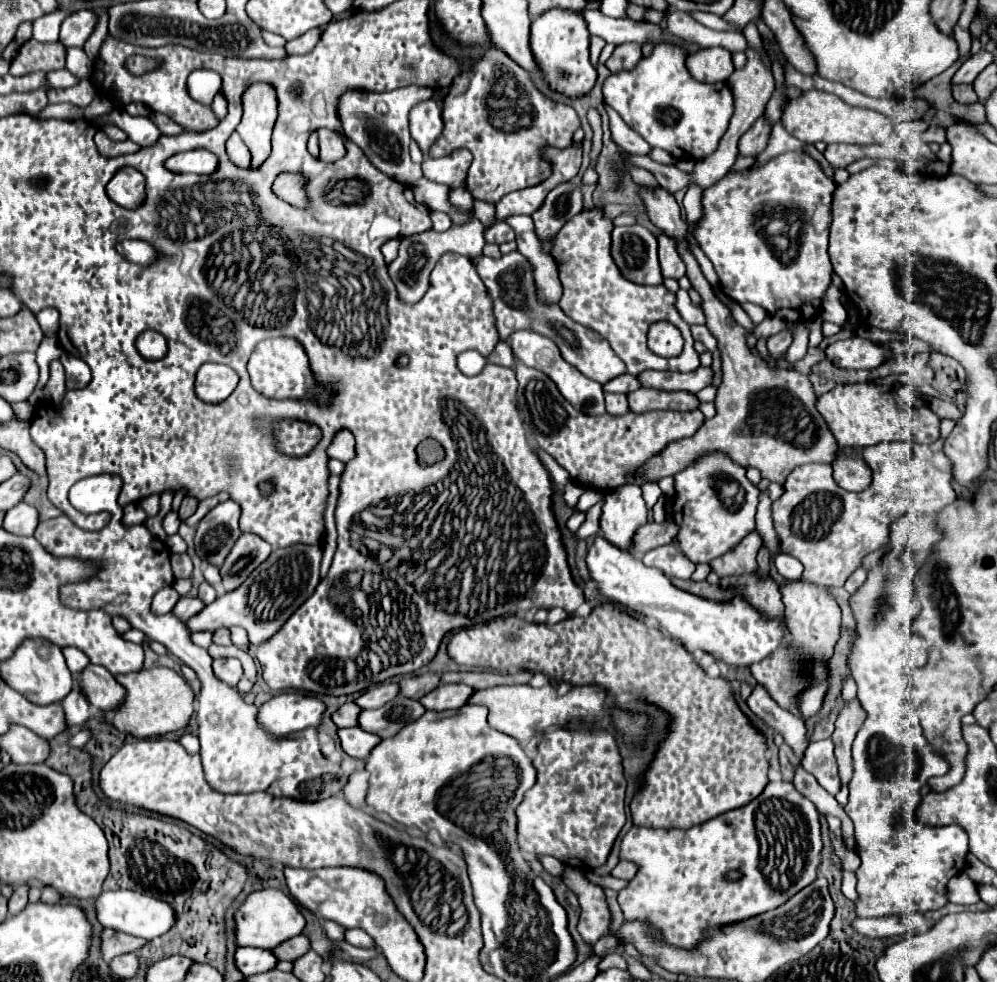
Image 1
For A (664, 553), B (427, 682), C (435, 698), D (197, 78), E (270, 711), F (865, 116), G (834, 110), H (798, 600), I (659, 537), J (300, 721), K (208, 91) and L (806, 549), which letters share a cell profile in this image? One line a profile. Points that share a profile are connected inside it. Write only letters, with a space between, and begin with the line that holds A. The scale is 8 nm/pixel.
A
B
C
D K
E J
F G
H
I
L

